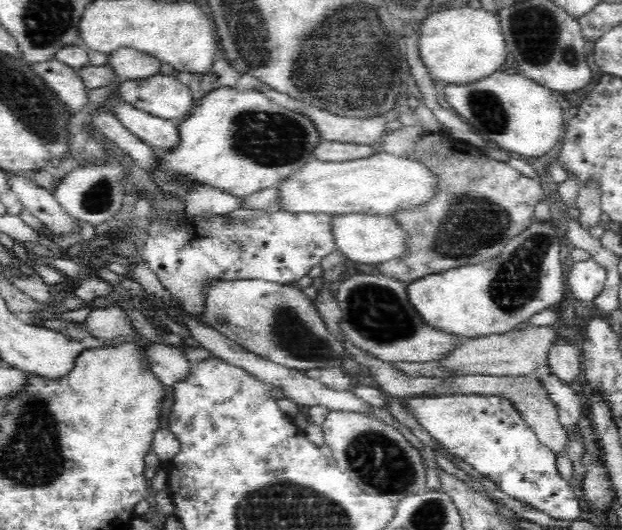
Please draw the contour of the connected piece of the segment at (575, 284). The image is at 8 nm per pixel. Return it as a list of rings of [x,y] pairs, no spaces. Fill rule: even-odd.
[[[593,259],[572,263],[566,273],[566,285],[576,301],[593,301],[602,291],[606,272]]]

